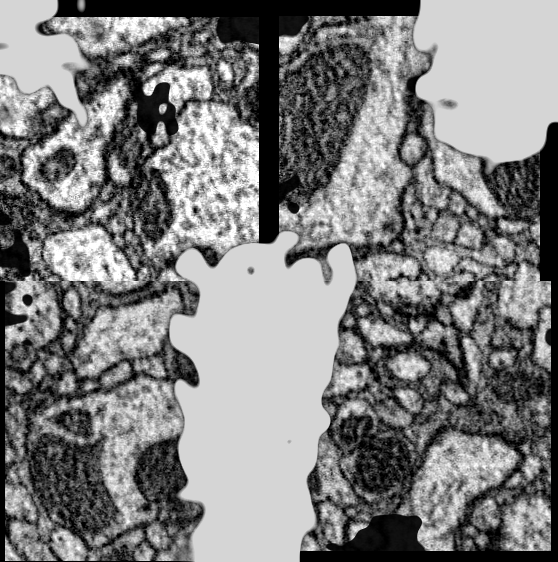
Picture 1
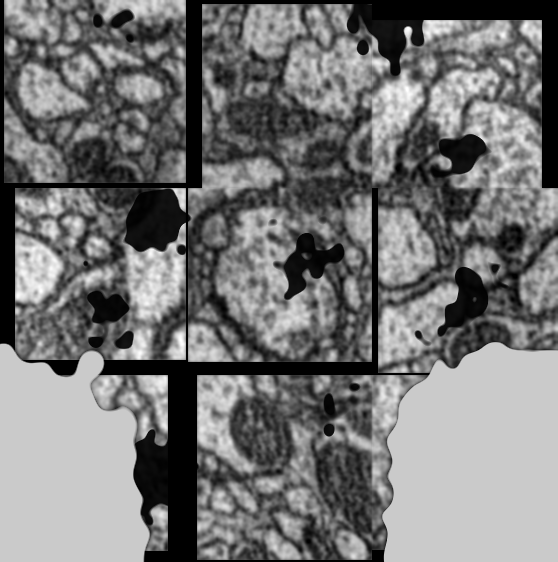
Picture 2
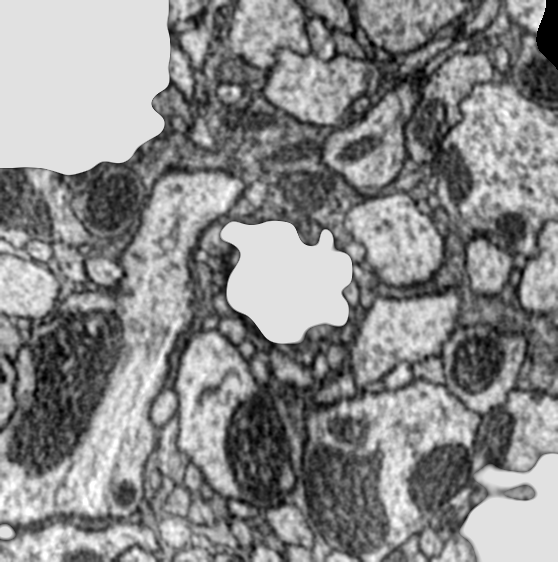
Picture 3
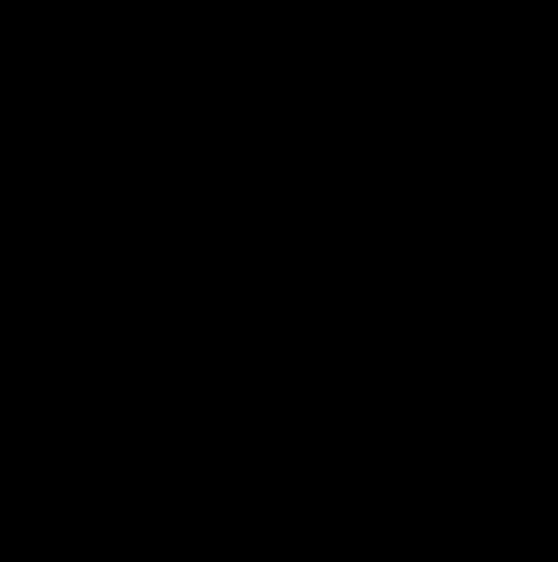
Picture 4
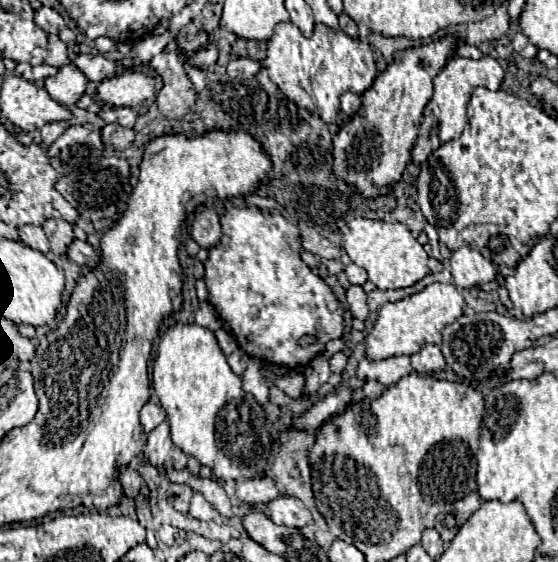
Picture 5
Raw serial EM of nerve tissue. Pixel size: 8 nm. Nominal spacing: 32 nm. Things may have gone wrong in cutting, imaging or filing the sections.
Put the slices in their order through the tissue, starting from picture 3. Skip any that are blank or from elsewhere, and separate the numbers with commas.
3, 1, 2, 5

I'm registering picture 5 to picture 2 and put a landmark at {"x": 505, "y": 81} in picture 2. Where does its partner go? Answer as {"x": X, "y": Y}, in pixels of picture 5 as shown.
{"x": 505, "y": 73}

